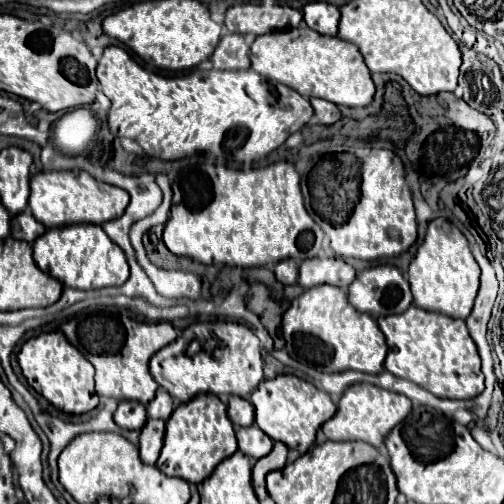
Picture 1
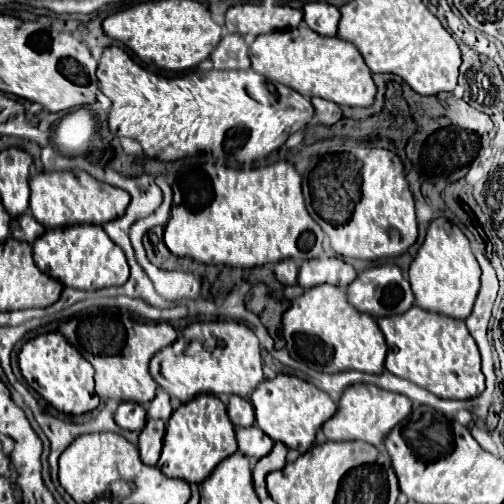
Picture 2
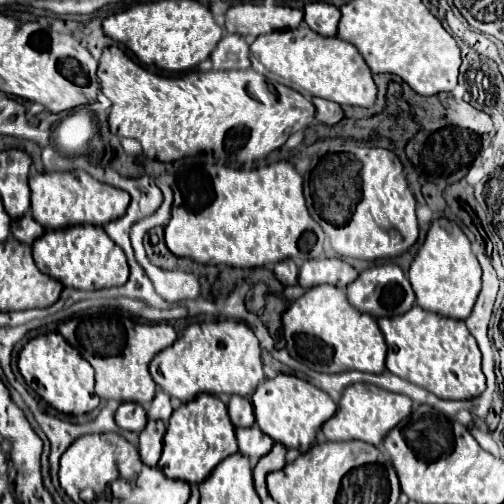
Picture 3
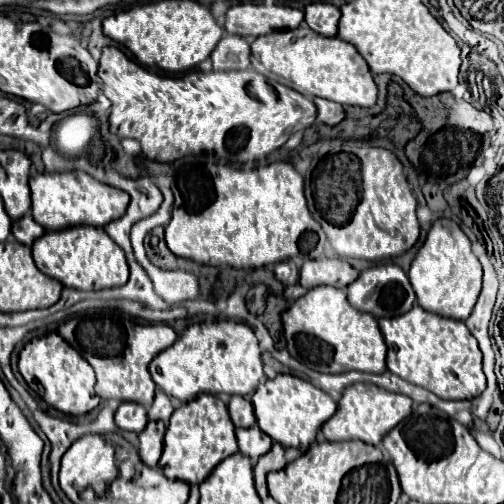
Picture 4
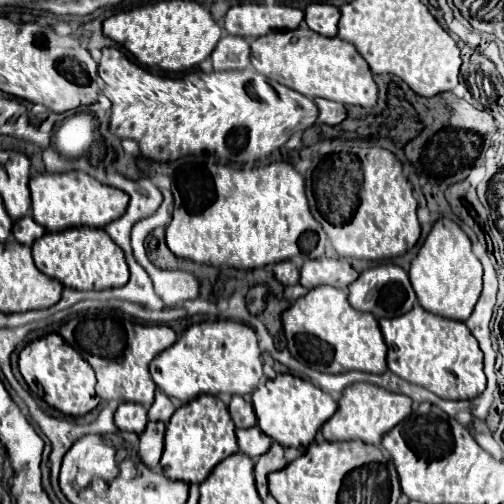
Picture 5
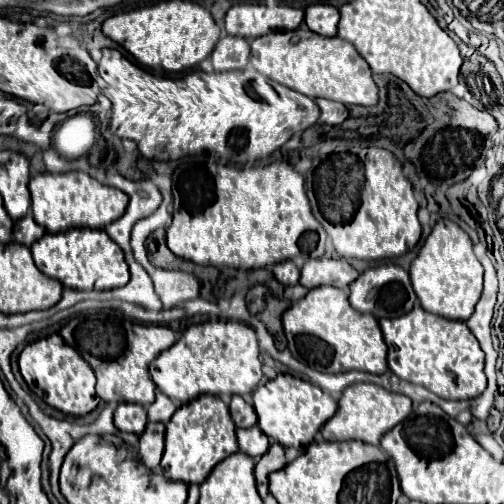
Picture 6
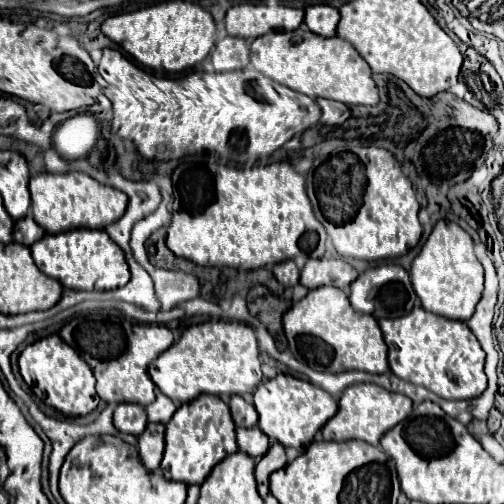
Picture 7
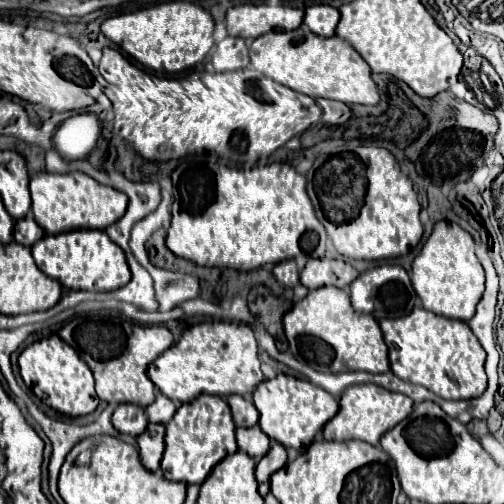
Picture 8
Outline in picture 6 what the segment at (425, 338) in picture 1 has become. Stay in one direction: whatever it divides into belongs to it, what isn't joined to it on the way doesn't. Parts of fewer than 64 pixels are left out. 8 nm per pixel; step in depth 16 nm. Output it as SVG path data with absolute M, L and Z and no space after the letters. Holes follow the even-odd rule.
M416 306L412 312L398 318L382 318L380 328L384 340L388 344L388 368L406 382L424 386L432 390L436 396L446 400L470 400L484 392L486 376L484 376L484 352L478 346L478 340L468 330L468 326L460 320L446 320L432 312L426 312L422 306Z

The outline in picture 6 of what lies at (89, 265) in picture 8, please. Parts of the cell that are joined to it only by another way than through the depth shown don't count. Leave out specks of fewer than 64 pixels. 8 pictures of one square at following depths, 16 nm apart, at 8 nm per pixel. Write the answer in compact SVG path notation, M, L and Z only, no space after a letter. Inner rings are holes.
M70 228L56 234L48 232L32 244L32 256L40 272L74 290L110 290L124 286L130 280L122 248L118 248L104 230L96 228Z

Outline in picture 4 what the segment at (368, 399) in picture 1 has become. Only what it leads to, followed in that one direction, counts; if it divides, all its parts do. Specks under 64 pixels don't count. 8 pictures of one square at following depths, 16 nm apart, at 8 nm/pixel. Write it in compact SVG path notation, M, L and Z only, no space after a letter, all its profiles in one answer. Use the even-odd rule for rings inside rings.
M352 384L344 390L336 414L322 426L322 434L326 440L362 440L380 446L382 438L410 414L410 406L412 400L404 394L392 394L374 384Z

